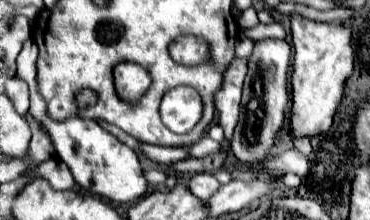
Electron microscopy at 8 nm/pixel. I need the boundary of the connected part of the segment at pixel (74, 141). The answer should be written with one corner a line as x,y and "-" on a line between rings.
32,40
24,42
22,52
18,54
18,72
16,76
26,80
30,84
30,92
32,92
32,104
30,104
29,113
42,122
42,126
46,128
46,132
50,134
50,140
56,148
56,154
60,160
64,160
76,180
76,184
100,198
112,200
112,202
122,202
122,204
136,204
138,200
142,200
148,194
148,182
144,178
142,166
138,162
138,156
134,154
132,148
128,148
126,144
118,142
108,130
104,130
98,122
83,118
80,116
68,118
67,120
55,121
50,120
46,116
46,108
44,108
44,100
38,94
36,88
36,56
38,56
38,48

